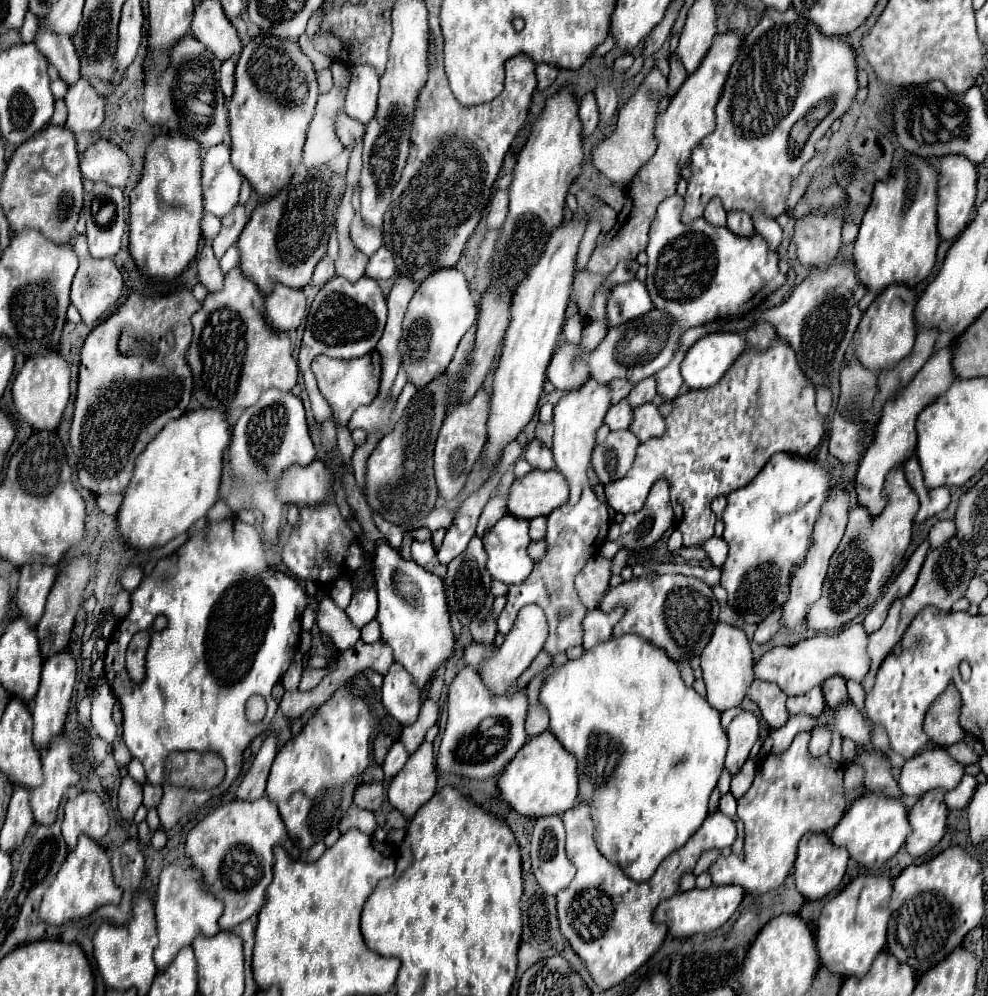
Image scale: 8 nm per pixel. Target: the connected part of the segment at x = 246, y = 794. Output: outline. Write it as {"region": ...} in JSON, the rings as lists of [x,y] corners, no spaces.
{"region":[[[268,734],[268,738],[264,740],[260,752],[256,754],[250,770],[246,772],[238,792],[236,792],[236,800],[242,800],[242,802],[254,802],[258,798],[264,796],[264,790],[266,790],[266,778],[268,778],[268,772],[270,772],[270,766],[274,762],[274,756],[276,756],[278,748],[276,748],[276,736],[274,734]]]}

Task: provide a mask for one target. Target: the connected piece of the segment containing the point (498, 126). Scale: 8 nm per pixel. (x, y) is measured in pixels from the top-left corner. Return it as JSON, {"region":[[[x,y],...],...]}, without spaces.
{"region":[[[514,56],[506,62],[506,82],[498,98],[482,106],[460,106],[450,92],[446,74],[442,66],[428,70],[428,80],[418,94],[414,122],[412,122],[412,148],[402,172],[402,178],[394,186],[392,210],[384,218],[384,246],[394,254],[396,268],[400,276],[406,276],[414,282],[422,282],[426,276],[440,268],[452,268],[460,252],[474,232],[480,216],[488,204],[492,184],[498,178],[504,154],[508,152],[512,140],[516,138],[520,126],[526,120],[532,92],[536,88],[534,76],[536,64],[530,56]]]}

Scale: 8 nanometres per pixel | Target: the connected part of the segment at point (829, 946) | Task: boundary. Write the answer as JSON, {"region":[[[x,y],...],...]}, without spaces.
{"region":[[[868,874],[854,878],[824,908],[818,920],[816,944],[820,962],[834,974],[864,978],[866,970],[886,946],[886,928],[890,920],[888,900],[892,894],[892,878],[888,874]]]}

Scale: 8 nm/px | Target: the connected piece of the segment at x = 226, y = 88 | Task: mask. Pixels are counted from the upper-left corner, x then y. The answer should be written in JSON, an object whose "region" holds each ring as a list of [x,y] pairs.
{"region":[[[230,58],[220,68],[220,88],[226,102],[232,98],[232,90],[234,90],[234,66],[236,66],[236,58]]]}

